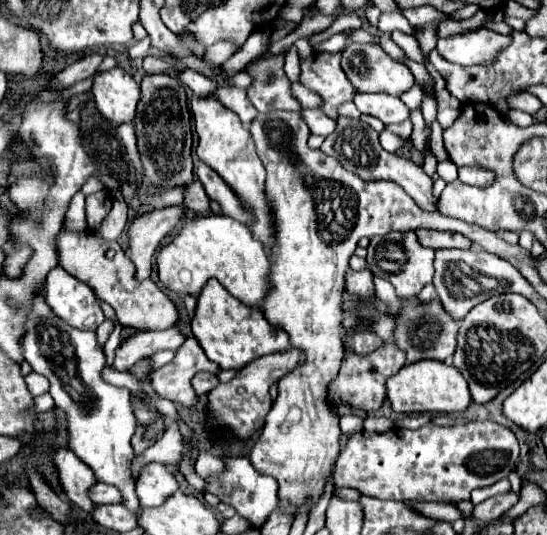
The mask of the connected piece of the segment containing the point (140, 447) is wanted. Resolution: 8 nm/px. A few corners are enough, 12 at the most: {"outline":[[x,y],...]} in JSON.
{"outline":[[137,426],[131,440],[135,454],[143,452],[155,439],[143,438],[143,428]]}

